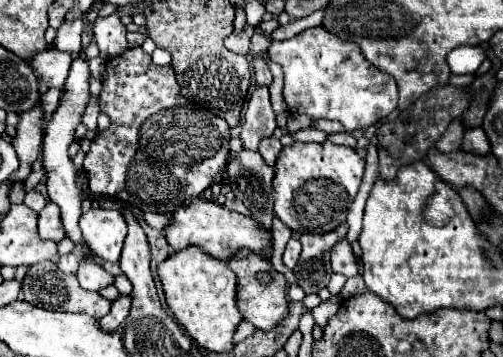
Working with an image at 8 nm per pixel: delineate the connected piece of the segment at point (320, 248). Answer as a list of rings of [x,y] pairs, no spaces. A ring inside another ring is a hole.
[[[342,223],[342,227],[334,229],[332,233],[326,235],[312,235],[312,233],[302,233],[300,243],[302,243],[302,253],[292,269],[292,273],[298,279],[298,285],[306,293],[318,293],[324,289],[330,281],[332,269],[330,269],[330,247],[338,243],[348,231],[348,225]]]

